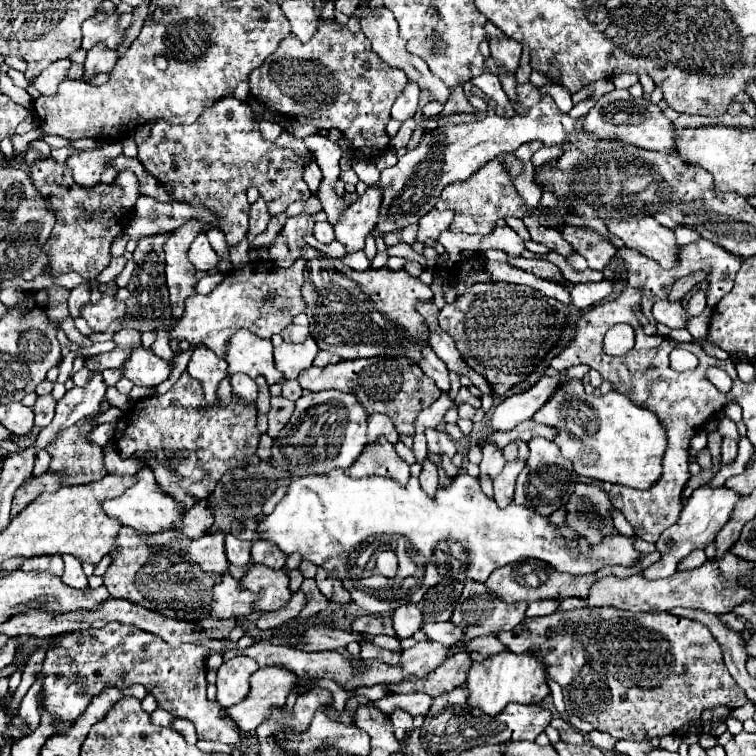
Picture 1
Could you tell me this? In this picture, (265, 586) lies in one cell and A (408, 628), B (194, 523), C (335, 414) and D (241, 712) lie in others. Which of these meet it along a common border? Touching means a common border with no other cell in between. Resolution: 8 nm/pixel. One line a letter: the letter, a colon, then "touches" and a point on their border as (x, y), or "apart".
A: apart
B: apart
C: apart
D: apart

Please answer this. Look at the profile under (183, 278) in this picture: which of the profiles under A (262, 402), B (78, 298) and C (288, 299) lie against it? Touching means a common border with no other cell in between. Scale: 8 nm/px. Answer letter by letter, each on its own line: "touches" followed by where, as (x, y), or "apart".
A: apart
B: apart
C: touches (184, 305)

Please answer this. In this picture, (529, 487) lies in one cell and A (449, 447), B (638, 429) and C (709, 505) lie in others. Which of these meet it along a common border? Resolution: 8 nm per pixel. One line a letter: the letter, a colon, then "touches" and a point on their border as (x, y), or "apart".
A: apart
B: touches (566, 457)
C: apart

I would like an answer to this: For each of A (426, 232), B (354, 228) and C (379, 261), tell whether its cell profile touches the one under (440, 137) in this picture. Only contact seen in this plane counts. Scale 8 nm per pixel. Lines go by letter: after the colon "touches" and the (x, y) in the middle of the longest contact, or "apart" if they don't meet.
A: touches (425, 213)
B: touches (379, 205)
C: touches (378, 233)

